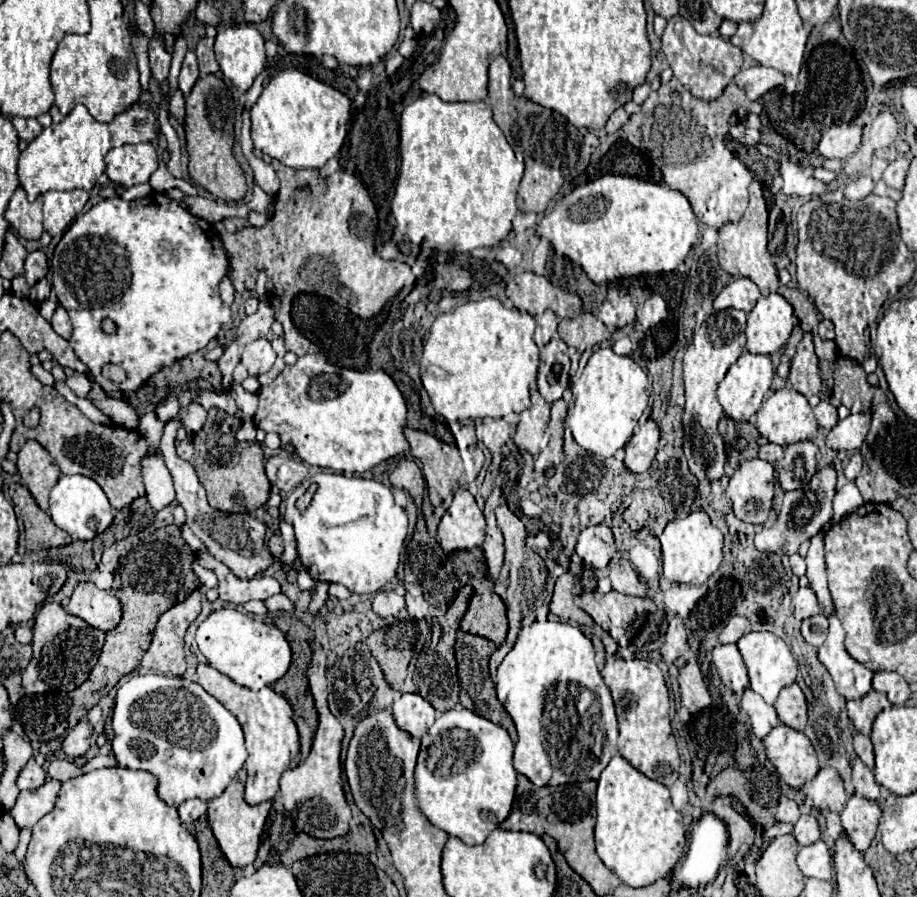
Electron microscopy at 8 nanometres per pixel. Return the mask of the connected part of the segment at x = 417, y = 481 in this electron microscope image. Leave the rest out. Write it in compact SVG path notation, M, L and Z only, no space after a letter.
M401 460L399 466L391 472L389 480L395 488L405 488L413 496L415 504L423 502L425 480L423 480L423 472L419 470L419 466L413 460Z

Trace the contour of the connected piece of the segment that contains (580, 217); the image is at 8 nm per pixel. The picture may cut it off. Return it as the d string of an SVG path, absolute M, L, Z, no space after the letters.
M605 174L575 188L569 196L563 196L553 210L541 218L537 224L537 234L547 238L555 252L579 264L595 284L601 284L615 278L675 270L685 260L689 250L699 242L699 224L689 200L679 190L631 176Z

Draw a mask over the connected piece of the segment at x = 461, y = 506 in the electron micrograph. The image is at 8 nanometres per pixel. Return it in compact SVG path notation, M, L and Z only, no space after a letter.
M459 488L455 492L451 508L445 512L439 524L439 544L443 552L467 550L481 546L485 540L485 516L479 510L473 494Z

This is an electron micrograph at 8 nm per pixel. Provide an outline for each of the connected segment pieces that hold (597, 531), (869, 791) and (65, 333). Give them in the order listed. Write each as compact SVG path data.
M605 524L585 528L577 540L577 554L593 568L605 568L615 554L611 528Z
M855 758L851 762L851 768L853 768L851 782L853 782L855 792L861 794L861 796L865 796L865 798L869 798L869 800L879 800L879 796L881 796L881 790L879 788L881 786L875 782L873 772L859 758Z
M57 306L55 314L53 314L53 318L51 318L51 326L53 326L53 330L55 330L59 336L63 336L63 338L69 338L69 336L71 336L71 320L69 320L67 310L65 310L63 306Z

